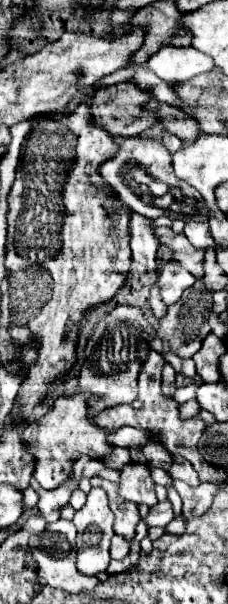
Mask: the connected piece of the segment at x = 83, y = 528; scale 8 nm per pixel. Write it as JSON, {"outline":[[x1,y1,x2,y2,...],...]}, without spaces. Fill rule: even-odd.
{"outline":[[102,488,88,494,86,506,74,514,76,536,76,568,82,574,94,576,104,572,110,562,110,538,114,536,114,514,108,508,108,498]]}

